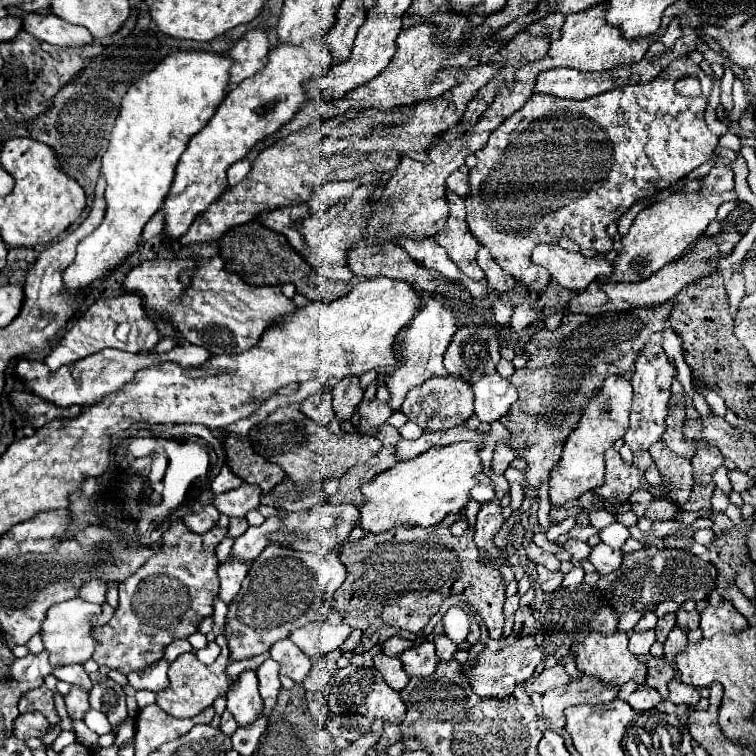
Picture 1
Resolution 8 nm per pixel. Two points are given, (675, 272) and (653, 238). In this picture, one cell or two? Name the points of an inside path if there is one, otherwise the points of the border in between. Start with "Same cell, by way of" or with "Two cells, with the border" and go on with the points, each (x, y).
Two cells, with the border (599, 280), (600, 283), (642, 282), (650, 278), (655, 272), (658, 272), (665, 264), (679, 260), (703, 236)

